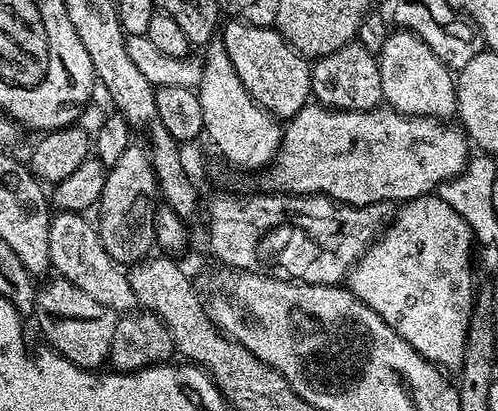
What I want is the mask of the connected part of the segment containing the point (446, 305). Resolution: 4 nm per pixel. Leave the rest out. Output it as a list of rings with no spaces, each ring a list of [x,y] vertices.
[[[436,193],[407,199],[399,207],[402,208],[393,212],[390,222],[374,244],[354,262],[354,268],[344,280],[345,286],[364,301],[368,309],[380,313],[382,320],[396,329],[398,336],[408,341],[408,345],[412,345],[412,349],[421,353],[428,362],[442,369],[458,369],[465,357],[476,296],[474,263],[470,260],[470,250],[476,247],[474,233],[468,222]]]

